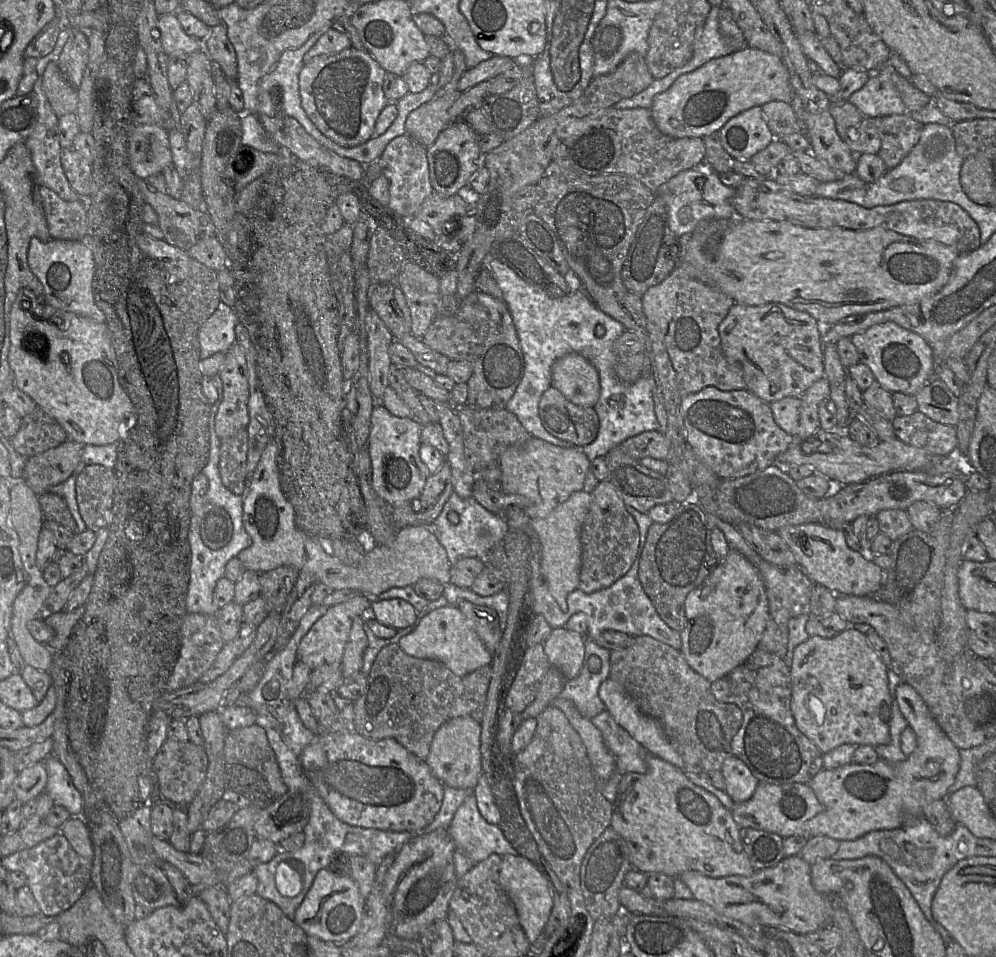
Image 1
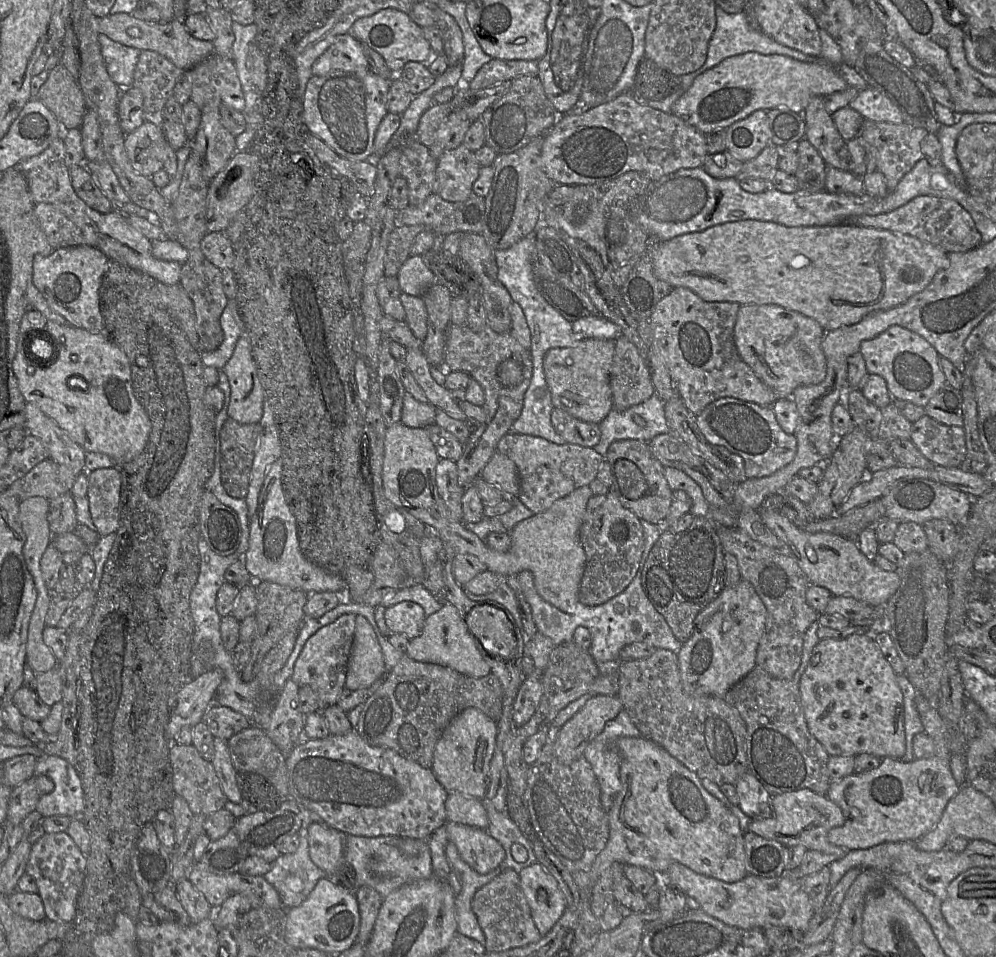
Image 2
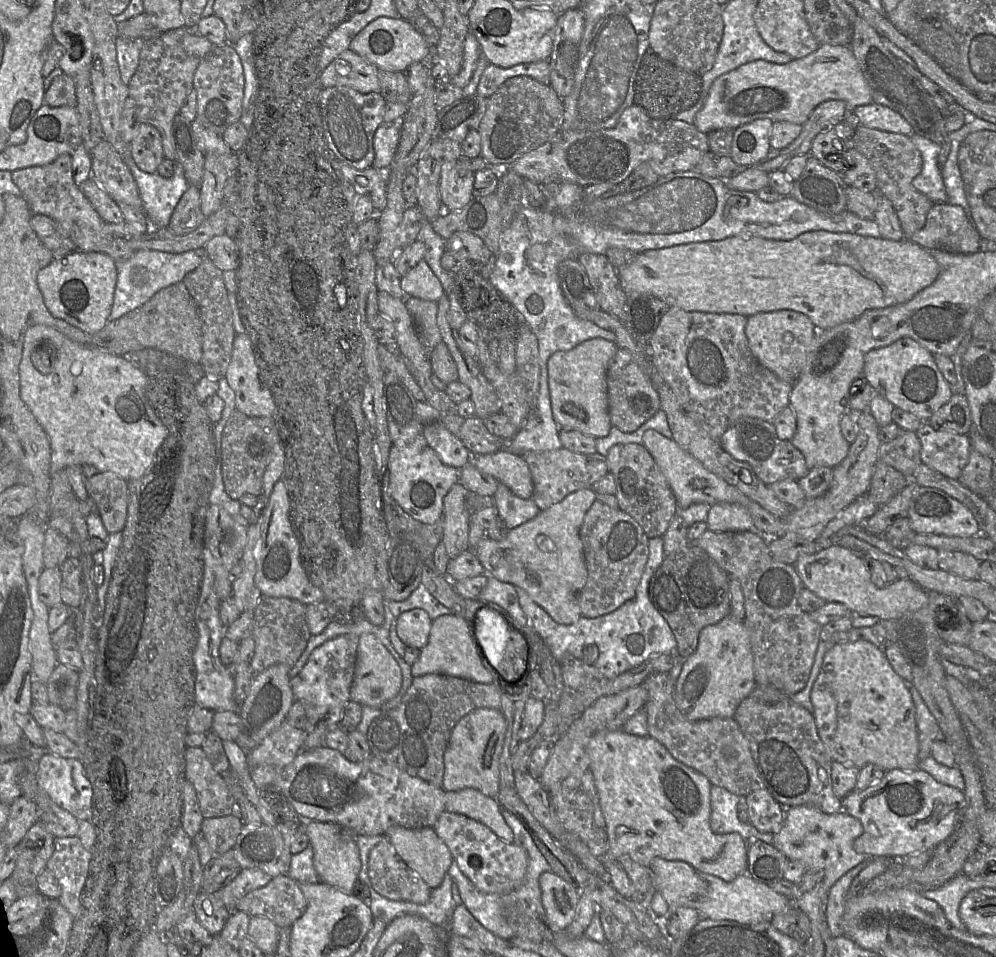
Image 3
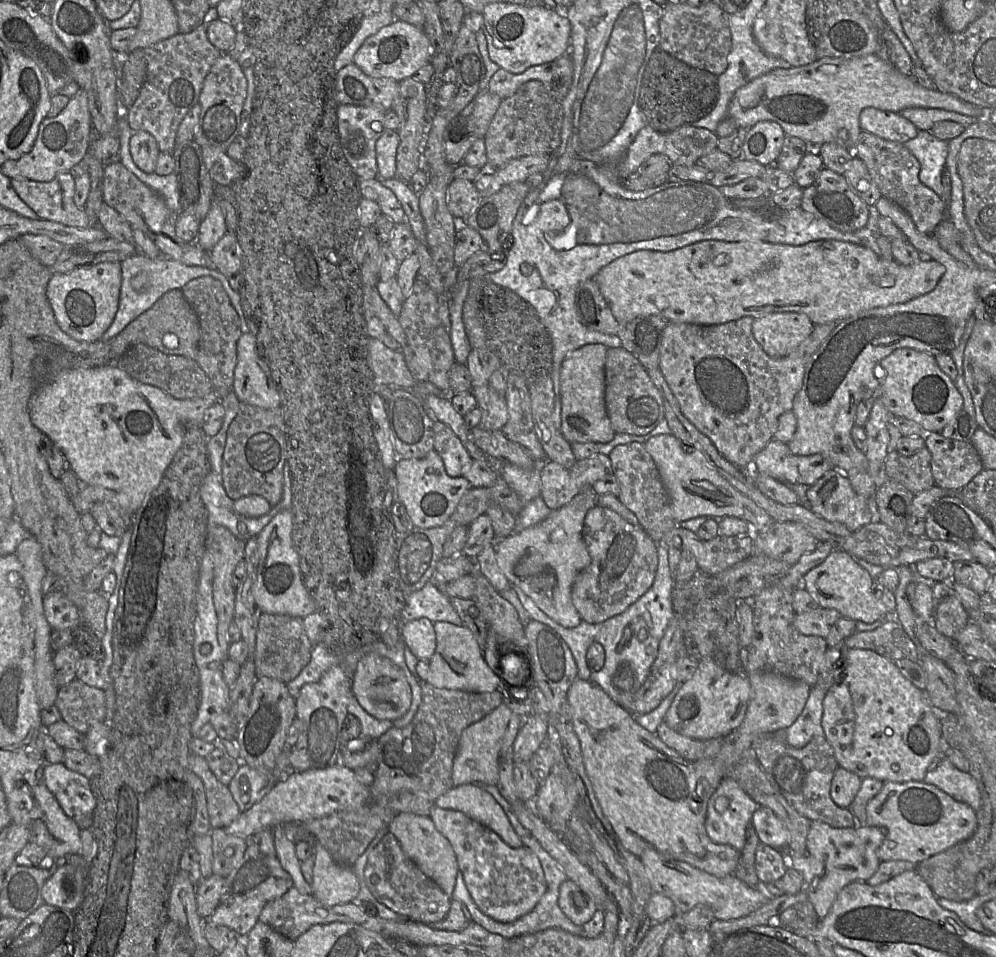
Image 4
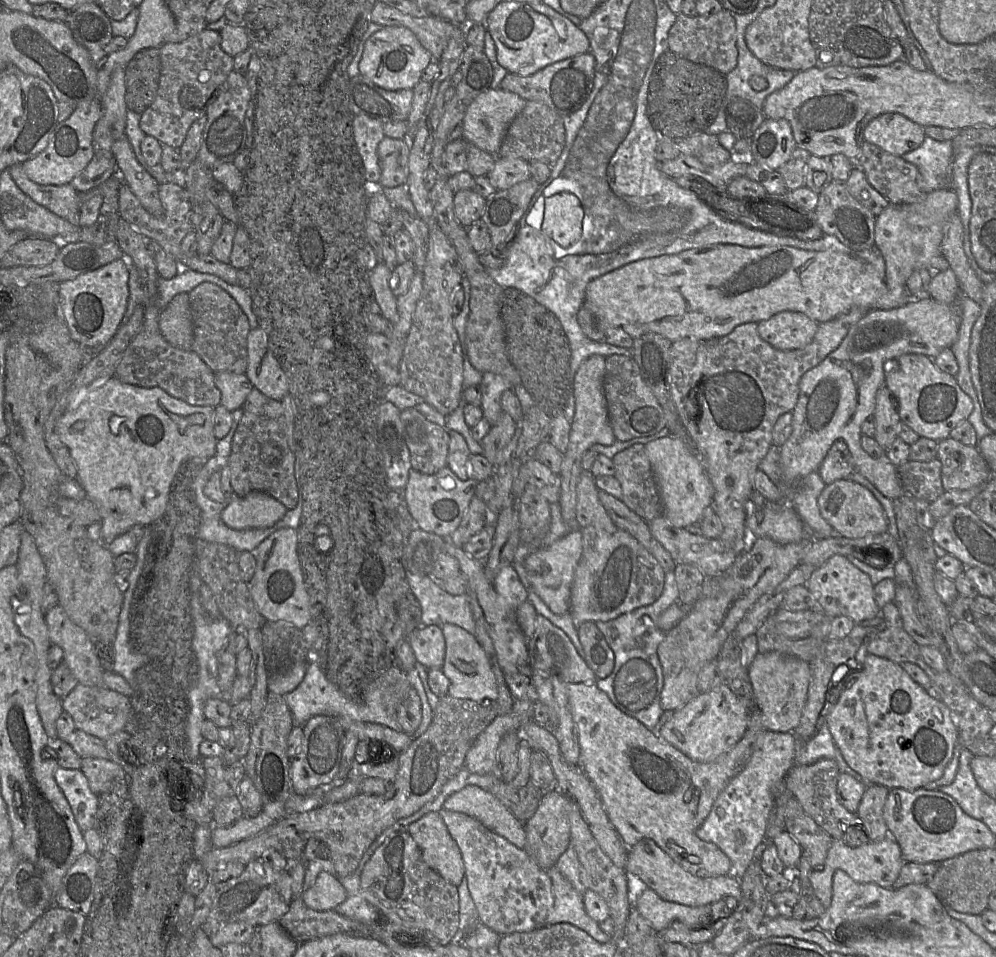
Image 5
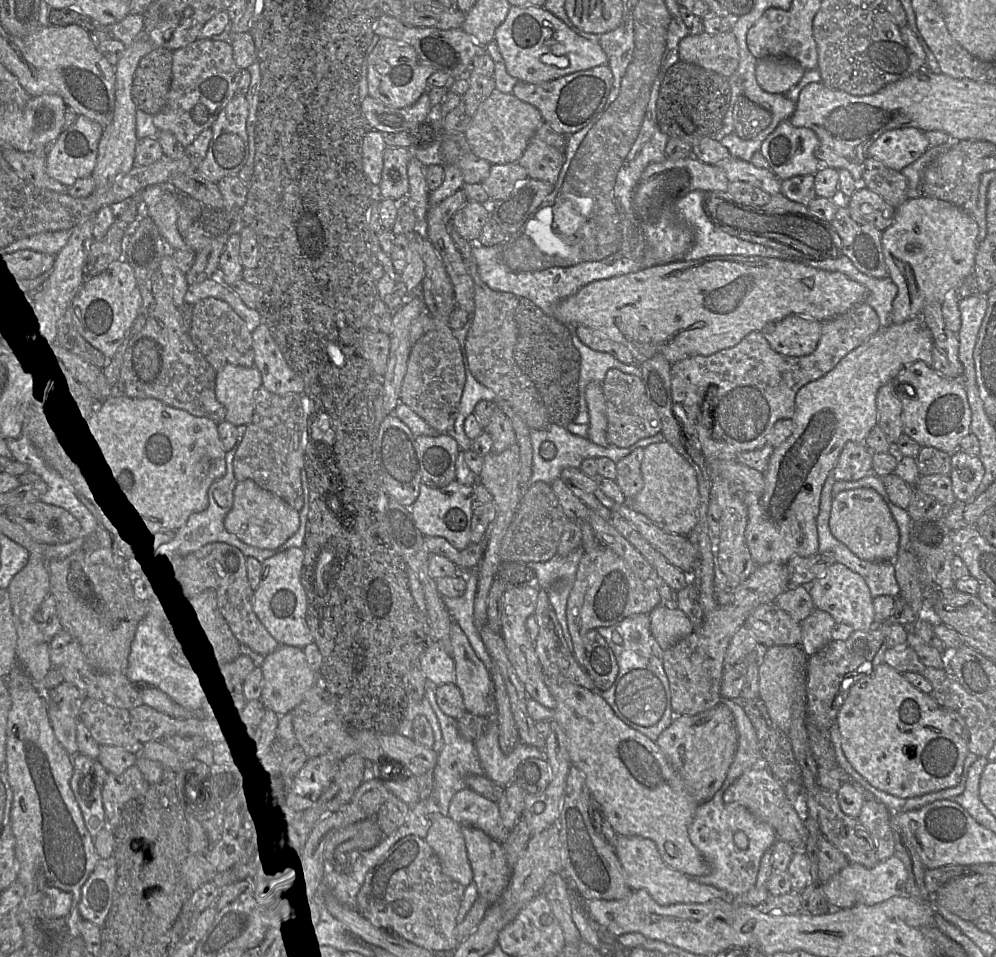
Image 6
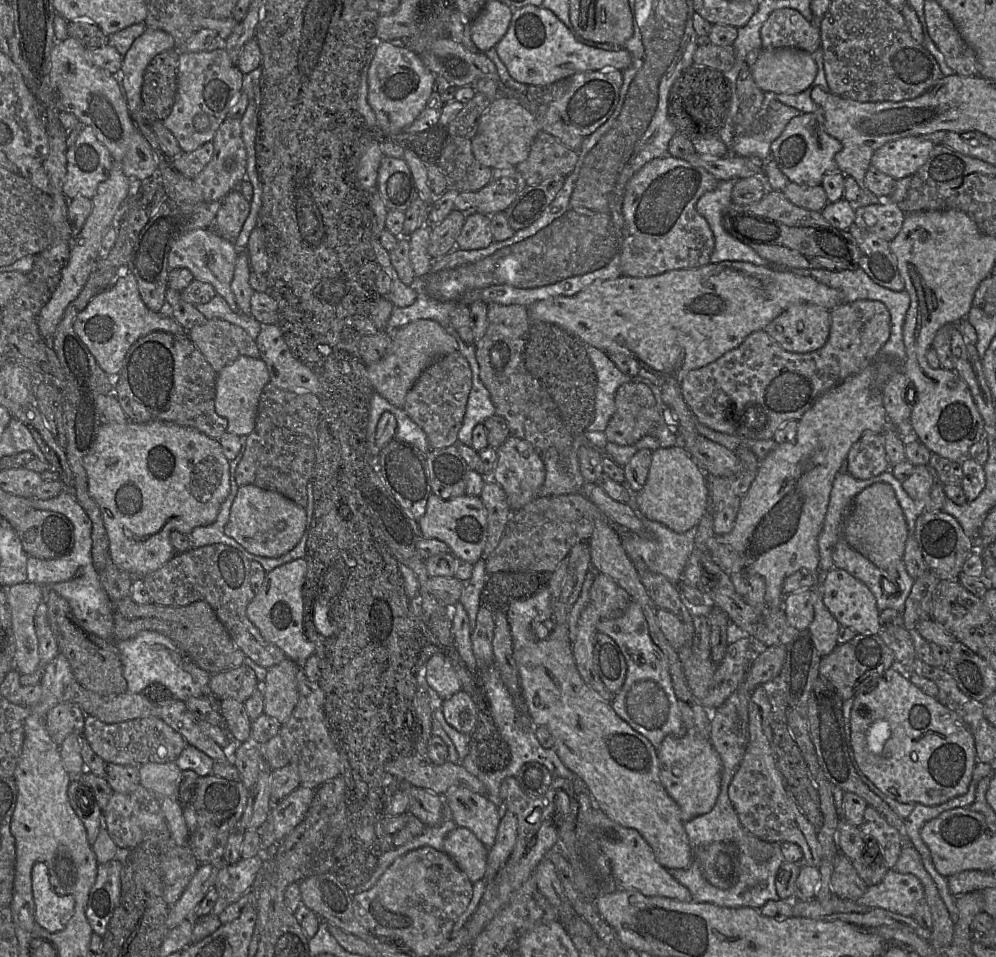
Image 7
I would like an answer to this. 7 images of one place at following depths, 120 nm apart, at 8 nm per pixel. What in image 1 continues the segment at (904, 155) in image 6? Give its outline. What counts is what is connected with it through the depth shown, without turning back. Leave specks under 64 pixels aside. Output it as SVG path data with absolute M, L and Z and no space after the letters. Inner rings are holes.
M886 65L873 72L864 86L849 97L849 102L864 117L888 117L907 113L906 107L895 88L891 74L896 71Z

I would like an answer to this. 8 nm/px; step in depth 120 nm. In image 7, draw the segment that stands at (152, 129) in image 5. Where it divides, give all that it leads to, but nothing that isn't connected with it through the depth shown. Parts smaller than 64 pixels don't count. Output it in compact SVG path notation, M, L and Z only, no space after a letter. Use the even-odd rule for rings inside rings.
M226 49L180 53L175 102L170 115L162 121L177 139L182 152L195 151L205 143L213 141L242 90L243 77L237 65L229 58Z

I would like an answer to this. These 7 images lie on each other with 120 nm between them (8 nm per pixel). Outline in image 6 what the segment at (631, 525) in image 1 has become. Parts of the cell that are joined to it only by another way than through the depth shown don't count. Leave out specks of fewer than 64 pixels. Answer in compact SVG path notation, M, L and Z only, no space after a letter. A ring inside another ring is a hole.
M600 548L585 552L579 561L567 603L567 623L575 660L584 667L586 652L583 639L588 631L614 626L631 615L650 614L661 603L660 594L652 583L638 578L612 550Z

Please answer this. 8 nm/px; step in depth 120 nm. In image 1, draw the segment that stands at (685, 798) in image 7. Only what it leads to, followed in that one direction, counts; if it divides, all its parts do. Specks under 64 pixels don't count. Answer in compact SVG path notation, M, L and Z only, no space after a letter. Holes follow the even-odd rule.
M730 549L704 582L687 595L685 615L687 623L680 632L682 640L680 651L689 666L712 683L743 664L760 643L769 620L769 603L764 582L746 557Z

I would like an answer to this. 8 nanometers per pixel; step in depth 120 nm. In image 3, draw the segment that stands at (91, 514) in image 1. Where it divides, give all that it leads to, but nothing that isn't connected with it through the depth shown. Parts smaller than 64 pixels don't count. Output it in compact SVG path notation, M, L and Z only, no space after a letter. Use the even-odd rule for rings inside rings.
M101 472L86 480L89 497L94 501L97 513L109 534L121 533L127 519L128 488L127 482L111 472Z

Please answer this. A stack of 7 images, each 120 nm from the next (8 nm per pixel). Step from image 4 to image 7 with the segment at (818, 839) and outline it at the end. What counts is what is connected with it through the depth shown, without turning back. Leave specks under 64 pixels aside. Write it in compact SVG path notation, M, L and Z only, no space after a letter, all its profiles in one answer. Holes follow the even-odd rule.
M888 869L883 880L869 886L855 903L912 917L923 898L924 888L917 877Z

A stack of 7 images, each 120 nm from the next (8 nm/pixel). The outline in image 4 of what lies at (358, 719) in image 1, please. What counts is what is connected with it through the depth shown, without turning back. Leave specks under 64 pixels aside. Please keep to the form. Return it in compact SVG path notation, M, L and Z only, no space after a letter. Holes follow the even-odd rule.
M425 681L421 682L420 688L421 703L410 723L401 728L393 726L377 739L378 755L375 779L370 787L373 798L376 795L393 795L400 791L410 791L435 801L448 792L454 787L452 768L462 731L482 719L502 703L501 693L498 690L471 693L436 688Z

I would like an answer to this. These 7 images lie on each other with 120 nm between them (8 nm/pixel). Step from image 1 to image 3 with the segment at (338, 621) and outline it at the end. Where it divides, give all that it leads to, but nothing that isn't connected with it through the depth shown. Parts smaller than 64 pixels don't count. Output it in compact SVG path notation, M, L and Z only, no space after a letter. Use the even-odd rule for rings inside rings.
M345 634L327 640L313 650L303 669L290 680L294 697L303 703L307 715L303 749L325 746L327 733L339 725L343 710L350 701L357 647L356 635Z

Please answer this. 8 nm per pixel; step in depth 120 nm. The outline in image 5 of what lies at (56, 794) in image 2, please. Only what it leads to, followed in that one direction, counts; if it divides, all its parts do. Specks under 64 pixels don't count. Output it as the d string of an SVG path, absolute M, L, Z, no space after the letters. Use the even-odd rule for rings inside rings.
M59 767L55 772L55 781L68 800L80 830L95 829L98 796L90 789L83 772Z

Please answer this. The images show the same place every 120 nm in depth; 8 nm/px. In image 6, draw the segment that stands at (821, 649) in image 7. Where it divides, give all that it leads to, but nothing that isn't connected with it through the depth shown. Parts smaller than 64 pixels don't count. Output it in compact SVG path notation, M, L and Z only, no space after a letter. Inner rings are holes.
M814 609L802 622L801 647L808 657L814 655L832 641L832 630L836 622L825 611Z

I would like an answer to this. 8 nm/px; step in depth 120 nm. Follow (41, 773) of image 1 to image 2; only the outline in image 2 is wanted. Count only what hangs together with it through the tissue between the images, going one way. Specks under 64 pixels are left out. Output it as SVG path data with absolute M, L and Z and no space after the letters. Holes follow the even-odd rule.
M34 775L14 787L8 801L6 821L21 824L29 813L36 810L40 797L53 789L53 781L44 775Z

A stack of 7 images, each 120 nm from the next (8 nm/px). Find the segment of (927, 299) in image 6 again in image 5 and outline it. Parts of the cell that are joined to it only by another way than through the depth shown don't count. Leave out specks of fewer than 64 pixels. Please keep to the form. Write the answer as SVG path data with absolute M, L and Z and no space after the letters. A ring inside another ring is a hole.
M942 189L927 193L916 203L890 204L876 216L875 246L885 260L885 282L892 294L903 294L911 274L919 269L930 270L931 260L942 255L942 227L957 207L956 193L952 189Z

